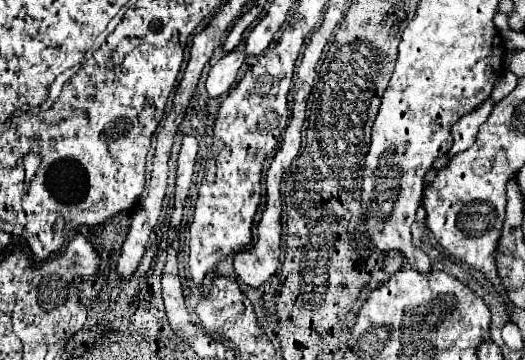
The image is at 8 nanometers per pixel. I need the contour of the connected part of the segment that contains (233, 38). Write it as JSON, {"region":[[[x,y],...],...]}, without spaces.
{"region":[[[240,21],[234,25],[234,29],[228,33],[228,37],[226,37],[226,41],[224,41],[224,51],[228,53],[228,51],[232,51],[238,43],[240,43],[240,39],[242,39],[242,33],[246,31],[248,27],[240,27]]]}

